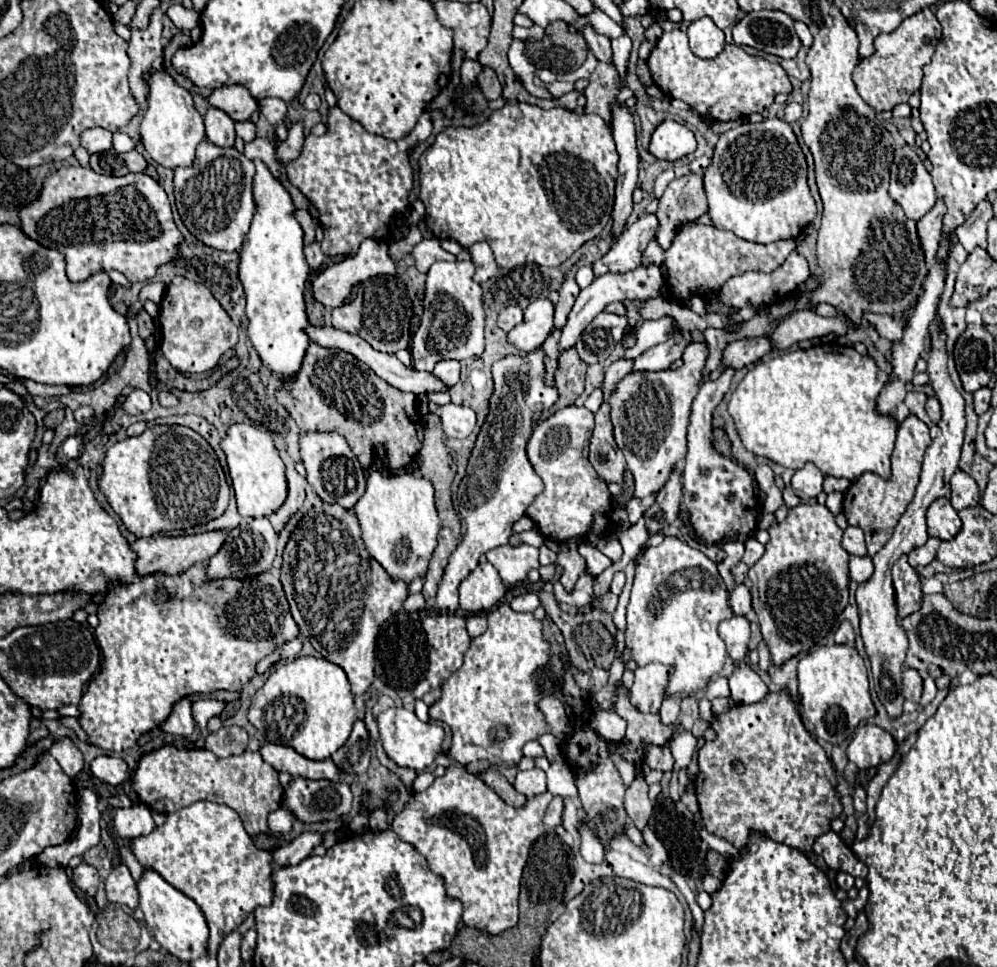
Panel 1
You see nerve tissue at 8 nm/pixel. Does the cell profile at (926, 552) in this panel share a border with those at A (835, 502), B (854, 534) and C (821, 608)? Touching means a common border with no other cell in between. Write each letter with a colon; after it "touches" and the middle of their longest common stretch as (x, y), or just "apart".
A: apart
B: apart
C: apart

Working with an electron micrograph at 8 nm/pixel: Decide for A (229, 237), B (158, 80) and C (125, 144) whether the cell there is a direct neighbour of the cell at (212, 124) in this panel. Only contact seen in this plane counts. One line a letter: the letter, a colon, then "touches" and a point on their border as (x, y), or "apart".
A: touches (217, 145)
B: touches (204, 126)
C: apart

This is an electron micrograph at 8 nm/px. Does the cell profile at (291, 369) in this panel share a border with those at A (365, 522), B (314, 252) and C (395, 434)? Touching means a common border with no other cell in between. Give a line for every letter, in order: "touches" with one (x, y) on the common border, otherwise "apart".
A: apart
B: touches (305, 260)
C: touches (301, 364)

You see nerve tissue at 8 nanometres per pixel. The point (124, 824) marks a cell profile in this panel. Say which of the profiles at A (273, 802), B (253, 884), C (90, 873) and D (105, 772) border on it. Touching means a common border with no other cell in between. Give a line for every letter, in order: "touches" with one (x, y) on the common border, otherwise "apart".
A: touches (145, 804)
B: touches (141, 835)
C: apart
D: apart

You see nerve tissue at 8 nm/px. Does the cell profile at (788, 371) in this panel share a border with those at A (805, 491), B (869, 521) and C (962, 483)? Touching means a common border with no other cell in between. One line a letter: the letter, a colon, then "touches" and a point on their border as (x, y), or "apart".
A: touches (814, 465)
B: touches (889, 461)
C: apart

